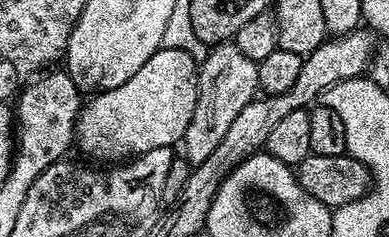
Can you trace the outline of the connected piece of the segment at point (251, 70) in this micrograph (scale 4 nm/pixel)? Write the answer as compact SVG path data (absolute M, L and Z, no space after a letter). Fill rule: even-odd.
M232 42L215 45L206 59L198 64L198 102L194 102L194 118L190 118L190 126L186 126L182 141L182 156L189 164L195 166L206 162L222 143L226 130L230 130L230 122L238 118L242 106L256 99L260 86L256 66L257 61L246 58L246 54L239 52Z

